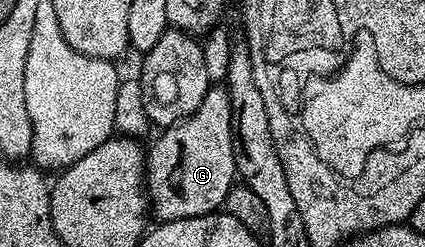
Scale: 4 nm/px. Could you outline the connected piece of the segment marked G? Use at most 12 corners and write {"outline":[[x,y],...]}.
{"outline":[[226,84],[145,153],[160,222],[216,212],[237,181]]}

